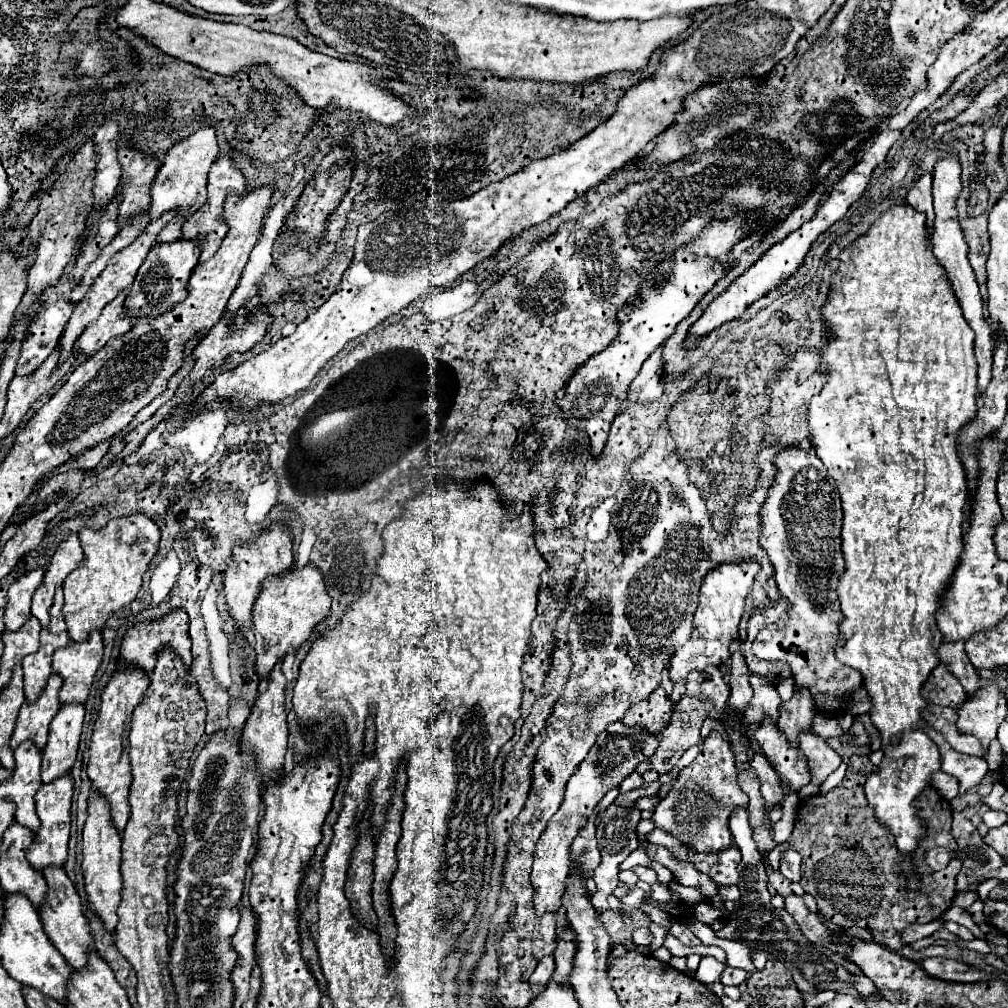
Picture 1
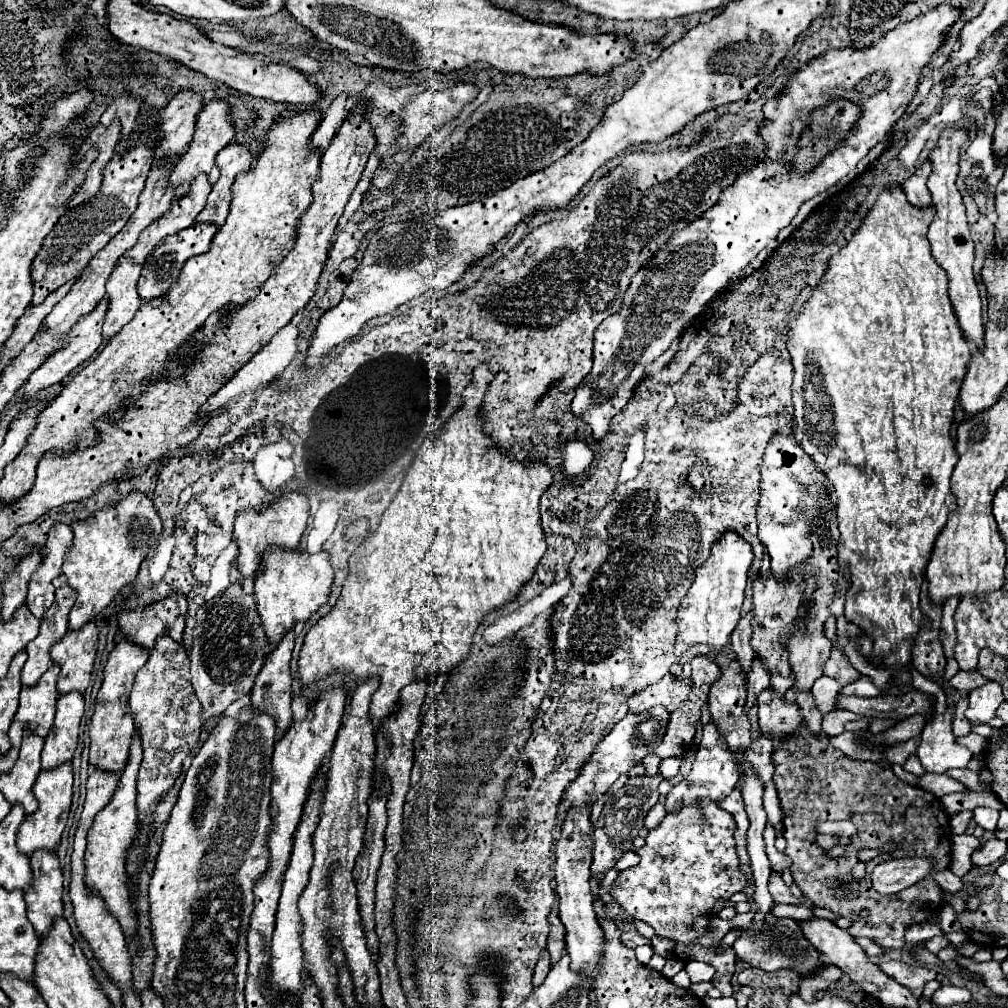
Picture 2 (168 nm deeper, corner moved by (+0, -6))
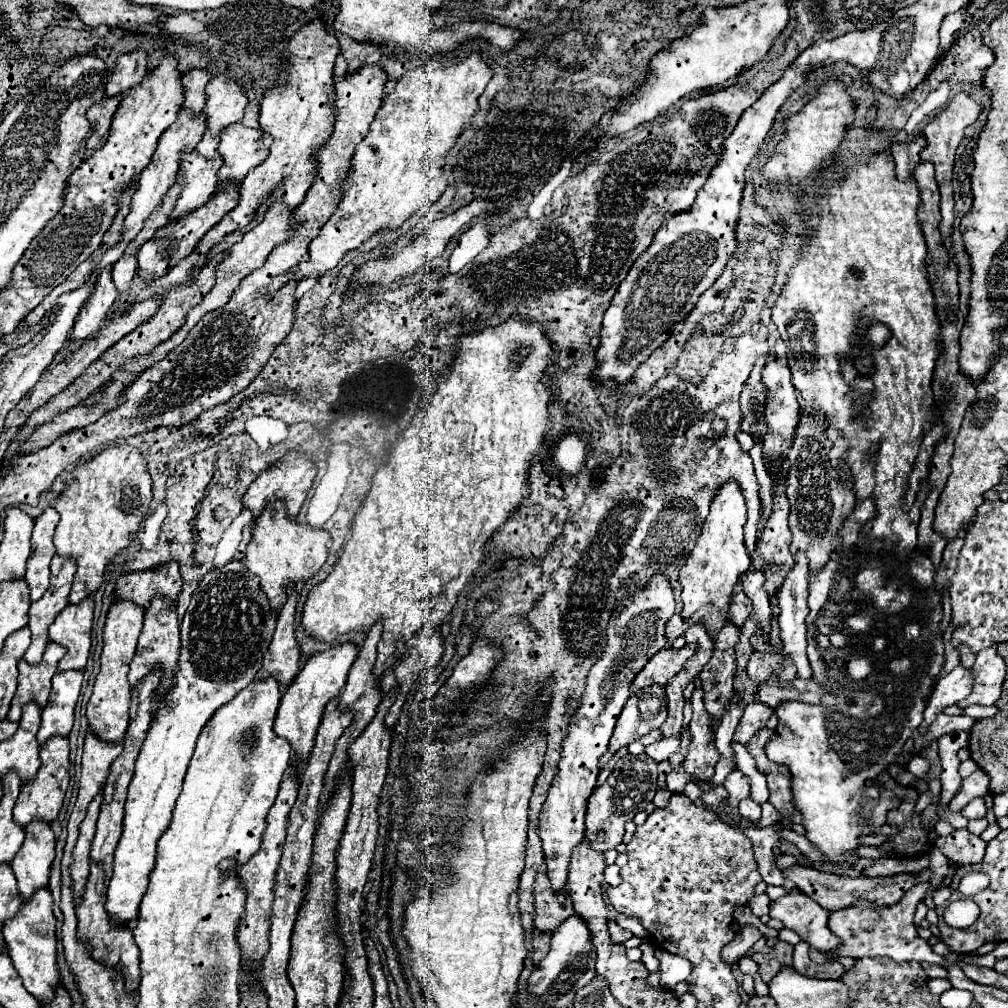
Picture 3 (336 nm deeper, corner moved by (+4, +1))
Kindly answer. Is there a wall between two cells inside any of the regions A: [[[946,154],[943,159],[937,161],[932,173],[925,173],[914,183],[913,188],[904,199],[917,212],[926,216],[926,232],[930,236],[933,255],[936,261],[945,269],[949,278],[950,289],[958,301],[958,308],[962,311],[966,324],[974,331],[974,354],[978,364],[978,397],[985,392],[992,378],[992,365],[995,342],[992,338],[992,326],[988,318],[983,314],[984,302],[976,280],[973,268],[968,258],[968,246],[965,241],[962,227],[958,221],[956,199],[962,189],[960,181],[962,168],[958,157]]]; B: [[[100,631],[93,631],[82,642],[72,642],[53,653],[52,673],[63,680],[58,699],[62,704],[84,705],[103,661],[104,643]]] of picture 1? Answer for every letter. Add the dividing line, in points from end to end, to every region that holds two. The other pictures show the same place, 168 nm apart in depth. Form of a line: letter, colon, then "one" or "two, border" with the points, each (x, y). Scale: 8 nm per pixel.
A: two, border (932, 173), (931, 198), (934, 216), (929, 235)
B: one

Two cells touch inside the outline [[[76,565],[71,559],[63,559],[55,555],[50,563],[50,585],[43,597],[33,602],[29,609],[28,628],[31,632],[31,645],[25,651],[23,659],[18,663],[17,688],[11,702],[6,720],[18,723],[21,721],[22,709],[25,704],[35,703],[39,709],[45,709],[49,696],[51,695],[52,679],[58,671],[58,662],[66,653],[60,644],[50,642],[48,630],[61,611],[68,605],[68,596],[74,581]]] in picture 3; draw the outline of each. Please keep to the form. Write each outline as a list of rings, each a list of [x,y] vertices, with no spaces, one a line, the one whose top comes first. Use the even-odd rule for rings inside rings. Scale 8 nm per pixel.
[[[55,555],[50,563],[50,585],[43,597],[33,602],[29,609],[28,628],[31,632],[31,645],[23,659],[37,665],[49,643],[48,630],[61,611],[68,605],[68,596],[74,581],[76,565],[71,559]]]
[[[49,641],[39,664],[32,665],[24,659],[20,660],[17,688],[6,720],[20,722],[22,709],[28,703],[35,703],[39,709],[45,709],[51,695],[53,676],[58,671],[58,662],[65,653],[63,646]]]

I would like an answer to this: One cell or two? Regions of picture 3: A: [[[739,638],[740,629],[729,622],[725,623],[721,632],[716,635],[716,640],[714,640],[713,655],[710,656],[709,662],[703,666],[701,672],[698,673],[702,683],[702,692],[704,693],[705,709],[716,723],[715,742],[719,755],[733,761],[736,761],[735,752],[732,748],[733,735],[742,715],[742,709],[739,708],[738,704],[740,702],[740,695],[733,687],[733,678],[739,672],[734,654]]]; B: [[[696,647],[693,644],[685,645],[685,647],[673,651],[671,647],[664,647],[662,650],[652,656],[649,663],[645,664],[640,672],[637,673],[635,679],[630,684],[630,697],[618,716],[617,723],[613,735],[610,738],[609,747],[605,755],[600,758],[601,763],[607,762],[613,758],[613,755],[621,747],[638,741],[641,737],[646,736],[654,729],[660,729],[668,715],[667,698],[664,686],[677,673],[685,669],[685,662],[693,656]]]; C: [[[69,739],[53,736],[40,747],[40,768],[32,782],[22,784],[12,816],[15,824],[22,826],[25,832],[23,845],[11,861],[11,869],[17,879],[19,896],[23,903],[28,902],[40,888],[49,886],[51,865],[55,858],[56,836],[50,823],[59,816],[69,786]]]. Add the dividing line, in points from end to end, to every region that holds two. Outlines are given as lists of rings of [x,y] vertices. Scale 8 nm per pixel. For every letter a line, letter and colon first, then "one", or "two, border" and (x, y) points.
A: two, border (736, 692), (731, 698), (728, 709), (715, 722)
B: two, border (663, 687), (651, 684), (630, 695)
C: two, border (49, 824), (40, 819), (34, 819), (24, 828)

